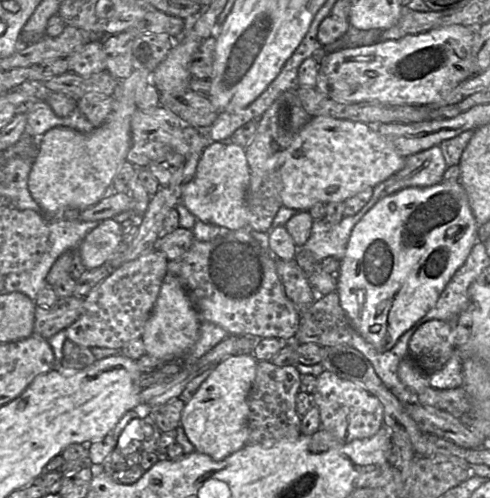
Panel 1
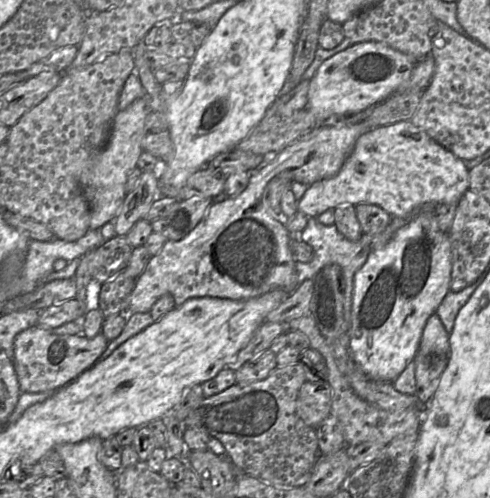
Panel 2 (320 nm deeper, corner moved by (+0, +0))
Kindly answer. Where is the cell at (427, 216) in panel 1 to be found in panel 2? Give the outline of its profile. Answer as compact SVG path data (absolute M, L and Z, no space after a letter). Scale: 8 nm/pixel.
M420 214L414 217L408 224L395 232L392 239L382 248L371 252L365 264L355 273L352 292L352 308L350 315L349 350L356 366L370 379L374 381L391 382L405 369L407 364L413 361L427 320L433 315L445 296L450 291L452 272L452 253L449 233L443 232L432 214Z

